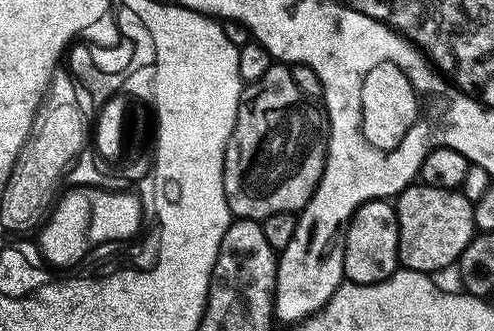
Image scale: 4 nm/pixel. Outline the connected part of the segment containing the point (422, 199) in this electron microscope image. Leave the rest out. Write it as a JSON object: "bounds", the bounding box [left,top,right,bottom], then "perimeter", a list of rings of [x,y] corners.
{"bounds":[396,181,476,273],"perimeter":[[[415,181],[396,196],[396,210],[400,225],[398,262],[408,271],[435,273],[445,267],[453,268],[476,234],[474,204],[458,189],[436,189]]]}

